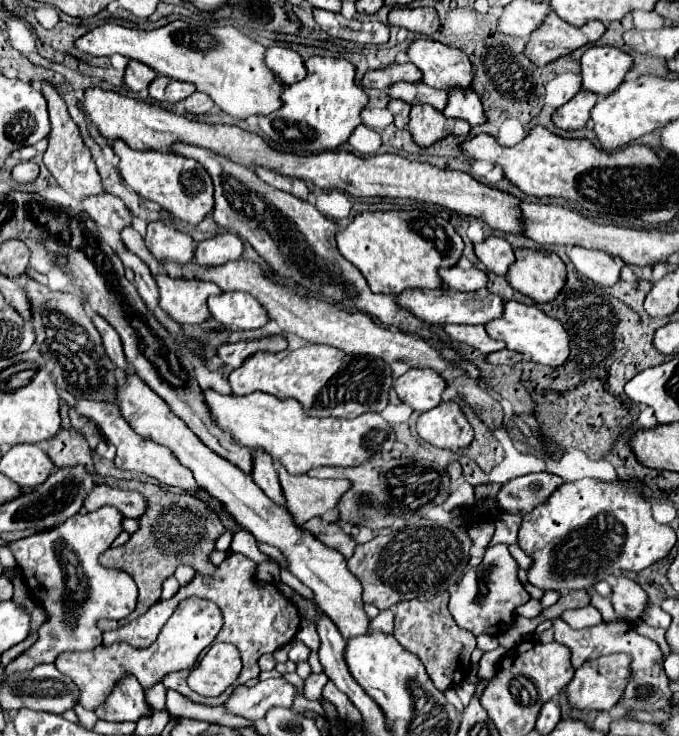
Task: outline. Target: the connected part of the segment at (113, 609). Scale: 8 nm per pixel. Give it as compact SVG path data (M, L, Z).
M103 506L89 514L75 514L57 528L9 544L33 598L43 604L49 620L39 628L37 642L13 660L5 672L27 672L39 664L55 662L65 650L91 650L101 644L101 632L97 628L99 618L121 620L135 610L138 589L134 580L125 572L103 568L97 562L101 552L123 532L121 522L123 514L117 508Z

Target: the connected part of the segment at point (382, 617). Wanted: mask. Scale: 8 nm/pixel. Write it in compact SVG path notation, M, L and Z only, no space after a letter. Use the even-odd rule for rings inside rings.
M381 610L381 614L371 620L371 630L393 634L393 610Z

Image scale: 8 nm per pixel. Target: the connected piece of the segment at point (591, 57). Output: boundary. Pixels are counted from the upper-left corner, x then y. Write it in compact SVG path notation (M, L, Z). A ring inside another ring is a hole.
M591 46L581 56L583 88L599 96L611 94L633 66L633 56L613 46Z

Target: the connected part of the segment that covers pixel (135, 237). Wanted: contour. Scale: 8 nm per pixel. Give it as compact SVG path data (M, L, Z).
M131 225L124 228L120 235L121 240L125 243L126 247L147 264L152 275L155 277L158 274L160 264L151 255L140 234Z

